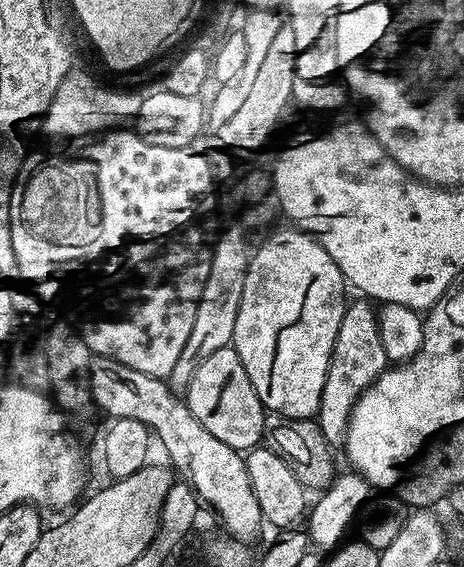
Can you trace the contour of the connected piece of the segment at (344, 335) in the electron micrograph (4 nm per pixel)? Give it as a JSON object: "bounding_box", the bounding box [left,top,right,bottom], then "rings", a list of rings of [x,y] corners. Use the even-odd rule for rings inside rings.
{"bounding_box":[314,298,390,445],"rings":[[[356,298],[353,304],[351,301],[342,314],[342,326],[338,326],[338,338],[334,342],[326,386],[322,386],[322,402],[314,417],[328,445],[343,445],[354,402],[358,402],[361,394],[389,367],[390,362],[386,358],[386,350],[382,350],[382,338],[378,334],[376,314],[377,309],[364,298]]]}

